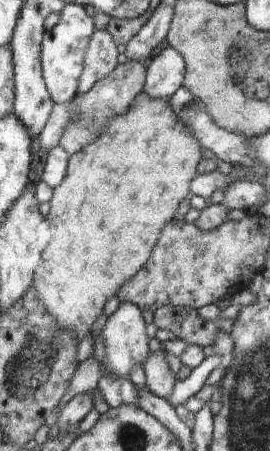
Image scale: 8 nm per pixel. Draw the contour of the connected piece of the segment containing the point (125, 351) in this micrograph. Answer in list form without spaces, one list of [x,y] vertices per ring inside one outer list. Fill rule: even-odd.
[[[122,301],[118,308],[112,314],[106,316],[105,319],[105,327],[100,334],[106,351],[105,365],[107,369],[114,371],[118,376],[128,378],[128,372],[132,370],[132,366],[143,365],[143,362],[150,356],[142,312],[140,312],[138,305]]]

